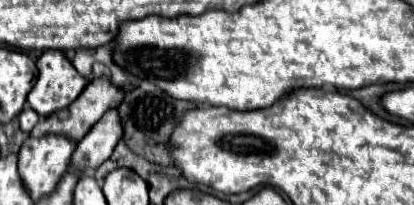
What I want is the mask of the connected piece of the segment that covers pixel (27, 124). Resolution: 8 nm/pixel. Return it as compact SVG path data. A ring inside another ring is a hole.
M26 106L26 108L20 112L18 122L20 122L20 130L22 130L22 132L30 132L30 130L36 126L36 122L38 122L38 114L36 114L30 106Z

